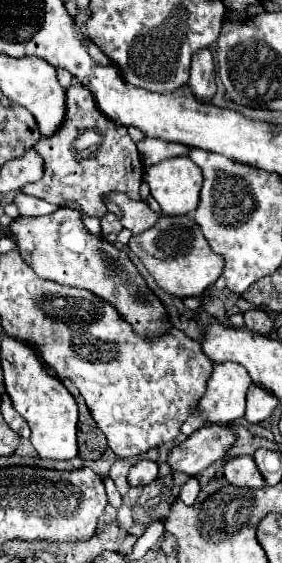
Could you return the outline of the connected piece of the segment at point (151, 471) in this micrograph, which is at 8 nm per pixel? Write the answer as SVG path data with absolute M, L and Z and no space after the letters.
M140 460L136 462L130 472L128 472L128 484L130 486L146 486L150 482L154 482L158 476L158 468L156 462L150 460Z

